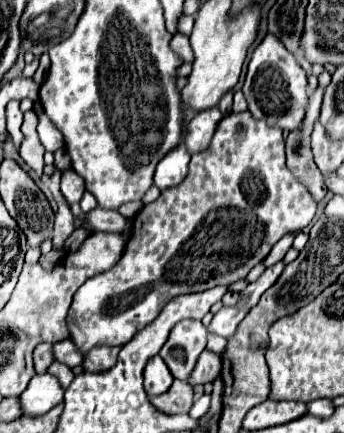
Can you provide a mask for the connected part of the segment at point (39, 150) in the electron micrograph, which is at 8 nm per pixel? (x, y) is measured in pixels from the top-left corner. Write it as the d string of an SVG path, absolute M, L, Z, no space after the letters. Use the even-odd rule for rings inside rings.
M30 110L24 114L24 122L22 122L22 134L24 134L24 140L20 144L20 158L38 174L42 176L42 170L44 170L44 146L40 144L38 140L38 132L36 132L36 126L38 126L38 118L36 114Z

